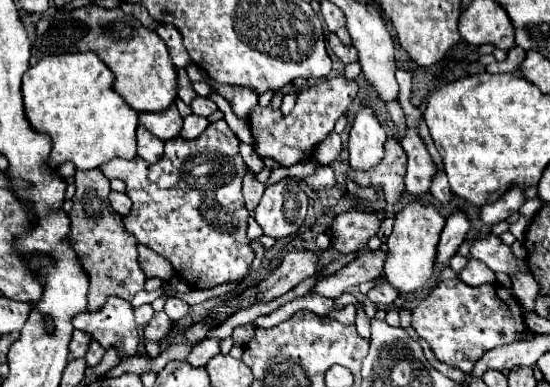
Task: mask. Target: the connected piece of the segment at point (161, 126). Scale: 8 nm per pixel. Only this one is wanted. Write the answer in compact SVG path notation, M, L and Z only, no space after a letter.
M172 105L170 109L160 111L160 113L140 113L140 125L148 127L162 141L168 141L168 139L180 135L182 117L180 117L176 105Z

